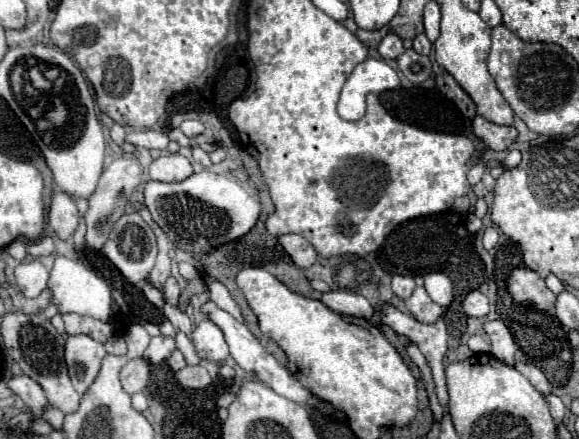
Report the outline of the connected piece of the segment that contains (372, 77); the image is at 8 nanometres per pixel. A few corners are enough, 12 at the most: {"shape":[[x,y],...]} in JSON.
{"shape":[[369,57],[347,79],[339,115],[363,115],[367,93],[395,89],[399,75]]}

